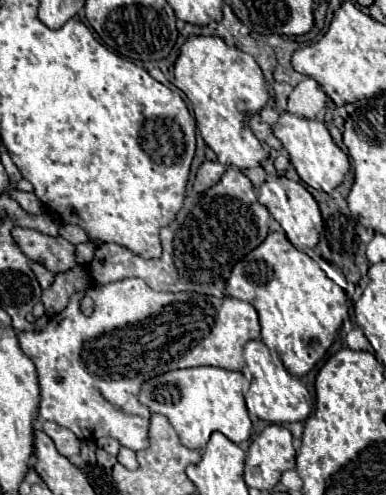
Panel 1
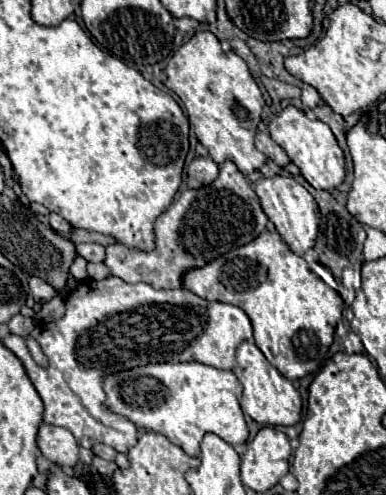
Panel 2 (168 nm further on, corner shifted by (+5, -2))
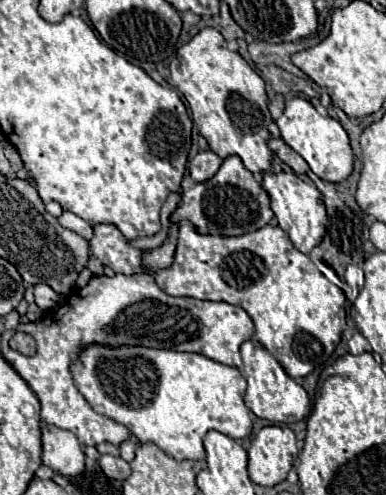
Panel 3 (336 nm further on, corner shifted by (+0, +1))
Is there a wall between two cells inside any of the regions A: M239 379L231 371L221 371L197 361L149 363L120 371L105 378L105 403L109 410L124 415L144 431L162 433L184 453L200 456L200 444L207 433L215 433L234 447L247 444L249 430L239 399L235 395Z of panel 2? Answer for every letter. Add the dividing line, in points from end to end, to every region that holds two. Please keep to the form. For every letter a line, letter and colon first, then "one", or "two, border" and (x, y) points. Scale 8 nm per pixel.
A: one

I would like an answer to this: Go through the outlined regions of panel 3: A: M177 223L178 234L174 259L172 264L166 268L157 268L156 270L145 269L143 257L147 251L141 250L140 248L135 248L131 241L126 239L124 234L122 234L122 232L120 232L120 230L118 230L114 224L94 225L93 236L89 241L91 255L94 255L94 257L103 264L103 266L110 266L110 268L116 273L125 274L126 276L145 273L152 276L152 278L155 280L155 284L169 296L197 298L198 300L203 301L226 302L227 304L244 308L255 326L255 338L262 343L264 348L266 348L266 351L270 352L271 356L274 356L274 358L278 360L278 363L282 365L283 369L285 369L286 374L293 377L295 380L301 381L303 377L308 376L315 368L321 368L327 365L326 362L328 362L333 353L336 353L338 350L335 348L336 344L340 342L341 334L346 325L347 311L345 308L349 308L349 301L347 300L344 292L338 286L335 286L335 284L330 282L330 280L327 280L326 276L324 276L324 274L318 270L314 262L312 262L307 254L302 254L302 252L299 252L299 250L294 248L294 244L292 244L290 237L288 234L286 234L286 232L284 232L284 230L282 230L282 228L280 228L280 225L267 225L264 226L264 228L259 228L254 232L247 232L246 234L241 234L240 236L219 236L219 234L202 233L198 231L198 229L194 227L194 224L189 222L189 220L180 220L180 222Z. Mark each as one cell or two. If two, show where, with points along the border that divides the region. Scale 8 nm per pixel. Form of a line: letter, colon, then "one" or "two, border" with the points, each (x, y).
A: one

